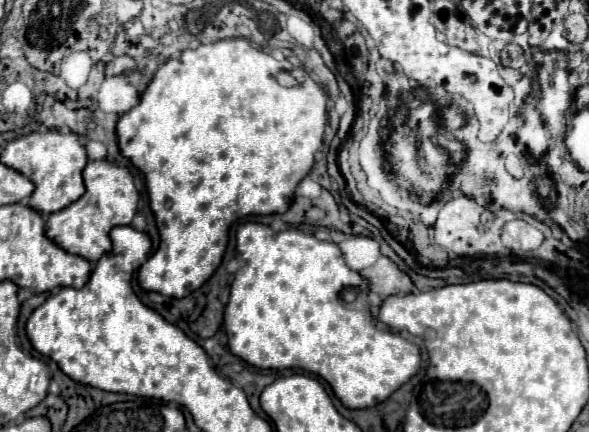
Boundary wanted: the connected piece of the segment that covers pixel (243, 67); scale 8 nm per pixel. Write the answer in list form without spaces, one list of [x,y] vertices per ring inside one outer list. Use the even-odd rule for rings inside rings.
[[[244,38],[220,40],[216,44],[202,44],[200,48],[184,50],[180,58],[174,58],[174,60],[168,60],[166,64],[162,64],[158,68],[158,72],[154,74],[154,78],[150,80],[144,94],[140,96],[140,104],[136,108],[132,108],[130,112],[126,112],[124,116],[120,116],[118,126],[116,126],[120,150],[126,158],[130,158],[146,174],[150,208],[154,210],[156,226],[160,230],[160,248],[138,270],[138,282],[144,290],[154,290],[154,292],[160,292],[160,294],[172,296],[172,298],[188,296],[188,292],[194,292],[196,288],[200,288],[220,266],[222,256],[228,246],[228,230],[238,218],[244,218],[250,214],[260,214],[260,216],[262,214],[278,214],[278,212],[286,212],[290,208],[296,186],[312,170],[314,156],[322,146],[322,136],[324,136],[324,128],[326,128],[328,94],[314,80],[302,80],[302,84],[296,88],[286,88],[286,86],[278,84],[274,80],[274,76],[278,72],[282,72],[284,68],[286,68],[284,62],[276,60],[274,56],[270,56],[268,52],[264,52],[260,48],[254,48],[254,44],[250,44]]]

